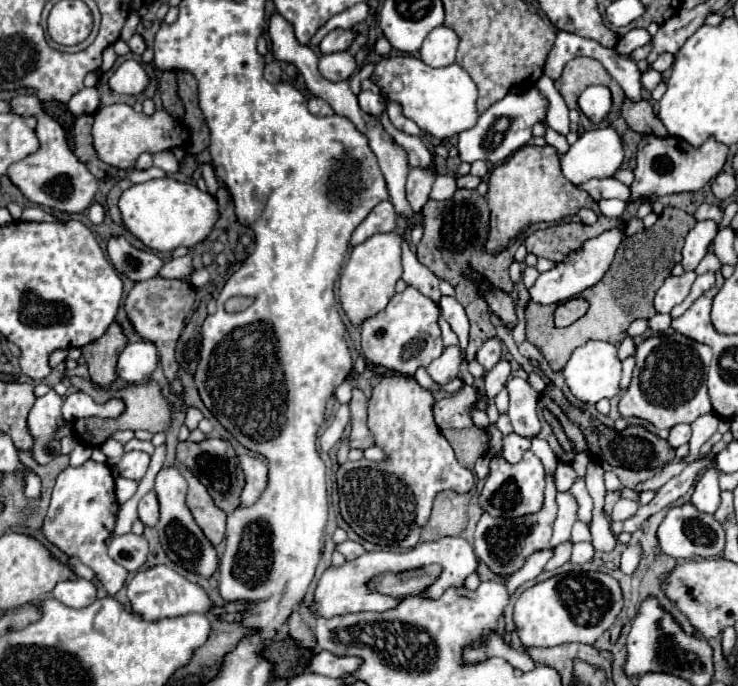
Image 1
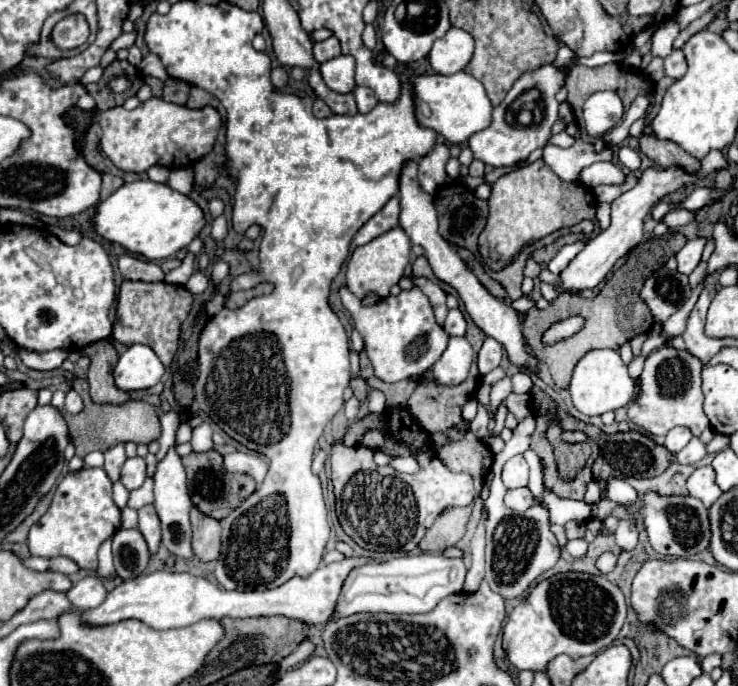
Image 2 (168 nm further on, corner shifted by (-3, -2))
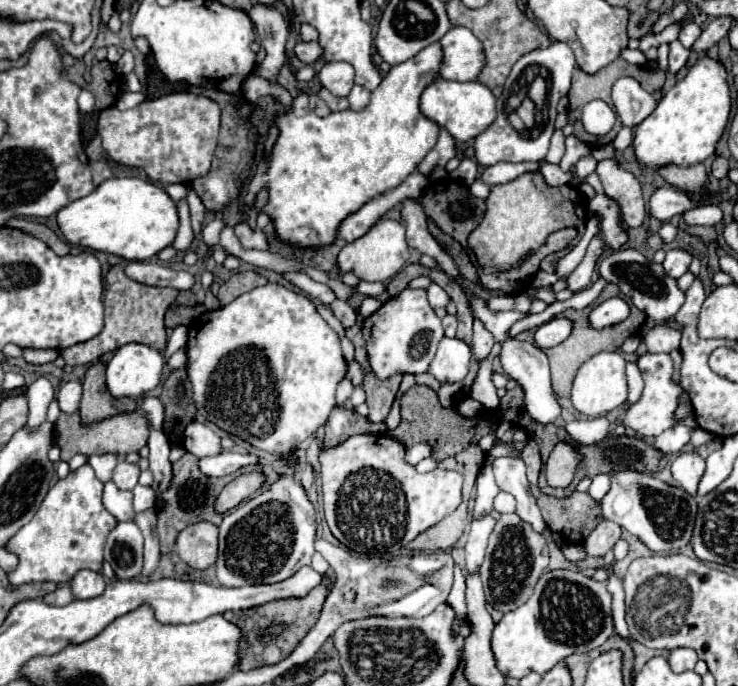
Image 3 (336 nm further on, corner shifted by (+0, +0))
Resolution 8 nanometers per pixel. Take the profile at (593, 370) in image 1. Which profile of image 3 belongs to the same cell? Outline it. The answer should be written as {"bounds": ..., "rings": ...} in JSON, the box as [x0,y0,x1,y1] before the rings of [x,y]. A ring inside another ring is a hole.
{"bounds":[571,351,627,417],"rings":[[[611,351],[611,353],[593,355],[589,361],[585,361],[573,381],[571,401],[573,401],[573,407],[587,417],[599,417],[625,405],[627,403],[627,377],[625,377],[623,355],[619,351]]]}

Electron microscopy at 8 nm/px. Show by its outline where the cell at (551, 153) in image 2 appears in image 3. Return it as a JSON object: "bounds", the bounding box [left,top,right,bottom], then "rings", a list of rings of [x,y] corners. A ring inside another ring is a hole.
{"bounds":[481,163,541,185],"rings":[[[497,163],[497,165],[491,165],[483,171],[481,181],[489,183],[489,185],[509,183],[527,171],[535,171],[539,165],[541,163]]]}

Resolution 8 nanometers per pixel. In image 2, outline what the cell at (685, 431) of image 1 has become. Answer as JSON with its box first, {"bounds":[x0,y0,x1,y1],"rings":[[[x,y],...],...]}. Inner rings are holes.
{"bounds":[664,427,692,453],"rings":[[[674,427],[674,429],[668,431],[664,447],[666,447],[670,453],[678,453],[682,447],[688,445],[690,439],[692,439],[692,431],[690,431],[688,427]]]}

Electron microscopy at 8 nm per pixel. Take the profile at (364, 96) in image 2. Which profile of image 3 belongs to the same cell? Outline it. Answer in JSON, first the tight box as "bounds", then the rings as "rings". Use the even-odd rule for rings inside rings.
{"bounds":[347,85,371,111],"rings":[[[355,85],[355,87],[351,89],[351,93],[349,93],[347,99],[349,99],[353,111],[361,111],[361,109],[367,107],[369,97],[371,97],[371,91],[369,91],[369,89],[365,89],[365,87],[361,87],[361,85]]]}

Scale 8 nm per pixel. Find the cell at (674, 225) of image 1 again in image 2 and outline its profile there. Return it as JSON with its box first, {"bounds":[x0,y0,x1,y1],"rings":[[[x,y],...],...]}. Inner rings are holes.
{"bounds":[522,231,688,387],"rings":[[[674,231],[674,233],[670,233],[662,239],[656,237],[656,239],[644,241],[628,253],[626,263],[618,271],[614,271],[612,279],[606,281],[606,287],[594,299],[586,299],[582,295],[576,295],[576,293],[562,293],[550,303],[550,307],[546,307],[546,309],[532,307],[526,313],[526,319],[522,323],[524,339],[534,349],[536,357],[542,359],[548,365],[556,387],[568,387],[570,377],[572,377],[572,369],[584,353],[588,353],[596,347],[598,349],[604,349],[604,347],[618,349],[622,343],[630,341],[634,335],[646,333],[646,331],[652,329],[654,319],[652,319],[652,313],[648,311],[648,305],[644,303],[644,299],[640,299],[640,287],[644,287],[644,281],[658,267],[664,267],[666,261],[670,257],[674,257],[686,245],[686,241],[688,241],[686,235],[682,235],[678,231]],[[574,315],[584,317],[584,327],[576,335],[566,337],[566,339],[562,339],[554,345],[544,345],[542,343],[542,335],[546,333],[546,329],[550,329],[550,325],[554,325],[562,319],[574,317]]]}

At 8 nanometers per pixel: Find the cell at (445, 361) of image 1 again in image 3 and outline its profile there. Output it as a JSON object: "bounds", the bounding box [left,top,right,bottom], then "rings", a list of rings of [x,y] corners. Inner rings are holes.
{"bounds":[429,337,471,383],"rings":[[[443,337],[437,349],[435,359],[429,365],[429,373],[441,383],[463,381],[469,371],[471,349],[459,339]]]}

